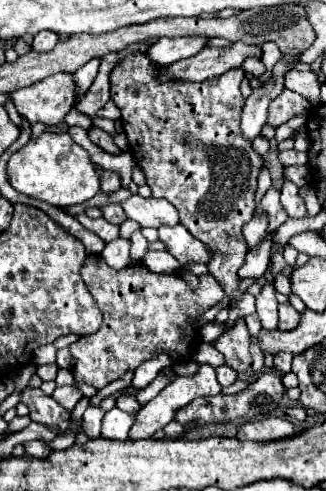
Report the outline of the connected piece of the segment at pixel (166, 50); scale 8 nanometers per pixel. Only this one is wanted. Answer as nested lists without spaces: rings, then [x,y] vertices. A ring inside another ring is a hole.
[[[194,36],[174,38],[174,40],[158,40],[156,44],[150,46],[148,56],[154,60],[154,64],[166,66],[166,64],[174,64],[182,58],[196,56],[202,48],[206,48],[206,44],[208,44],[208,38],[194,38]]]

